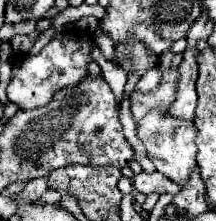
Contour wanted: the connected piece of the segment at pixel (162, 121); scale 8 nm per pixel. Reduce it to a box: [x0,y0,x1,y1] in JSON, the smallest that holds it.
[138,114,196,186]

